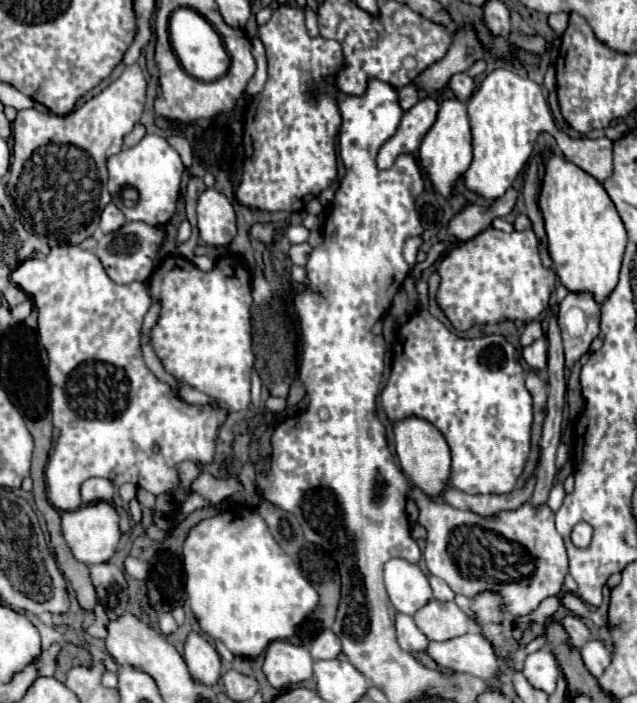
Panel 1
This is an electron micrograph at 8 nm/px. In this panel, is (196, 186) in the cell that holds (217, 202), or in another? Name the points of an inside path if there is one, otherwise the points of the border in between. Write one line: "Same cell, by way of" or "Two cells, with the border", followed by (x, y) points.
Two cells, with the border (198, 225), (198, 219), (196, 216), (196, 206), (199, 197), (208, 188)

